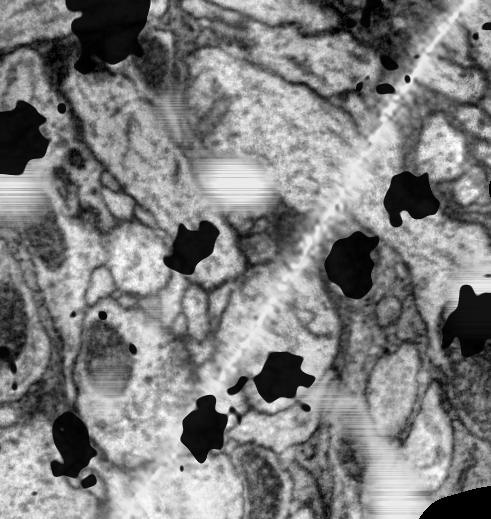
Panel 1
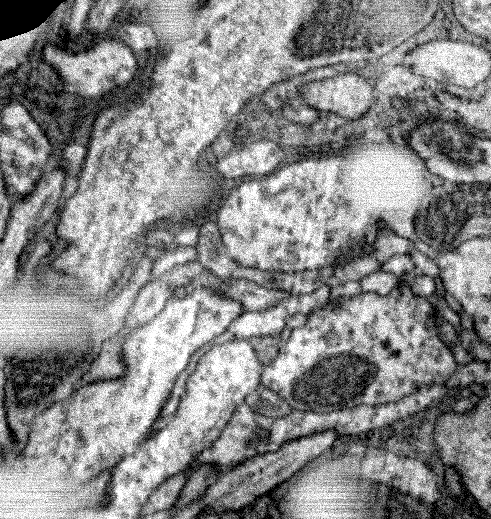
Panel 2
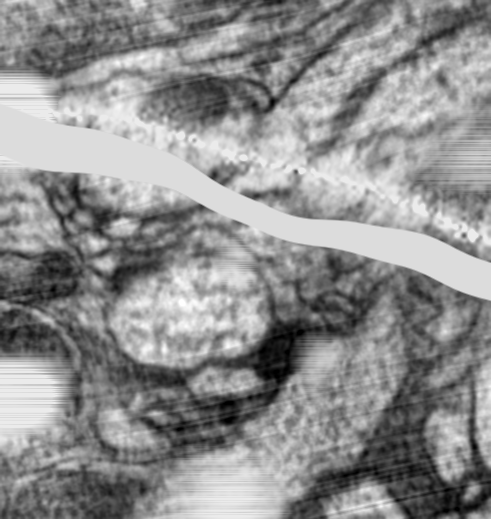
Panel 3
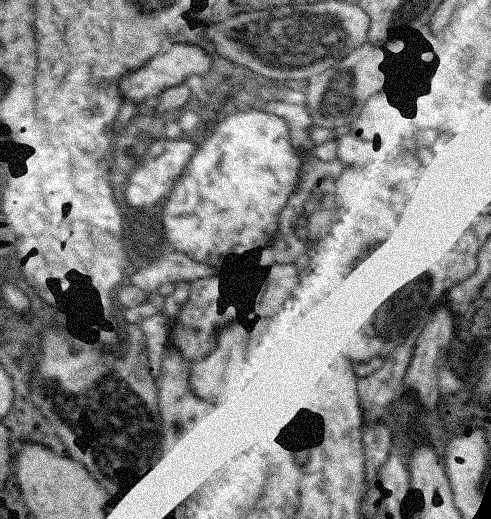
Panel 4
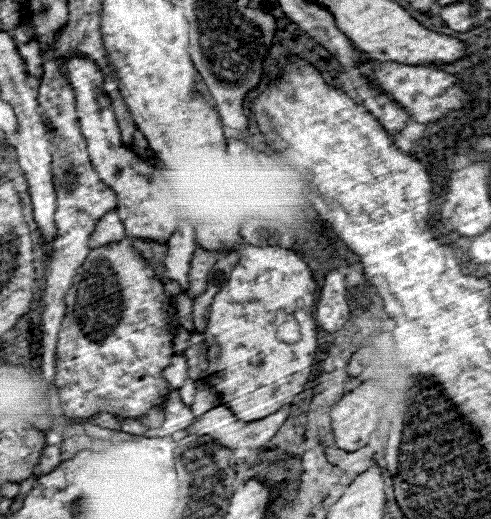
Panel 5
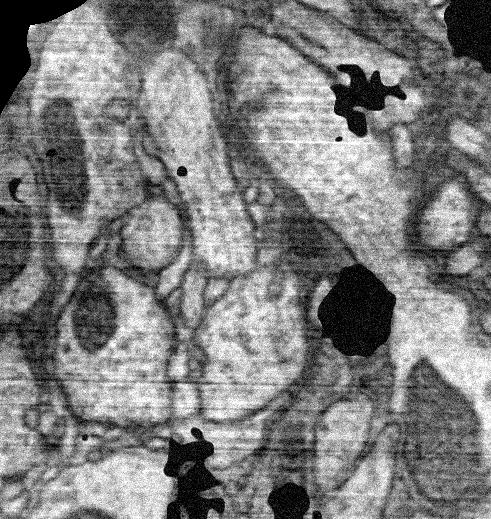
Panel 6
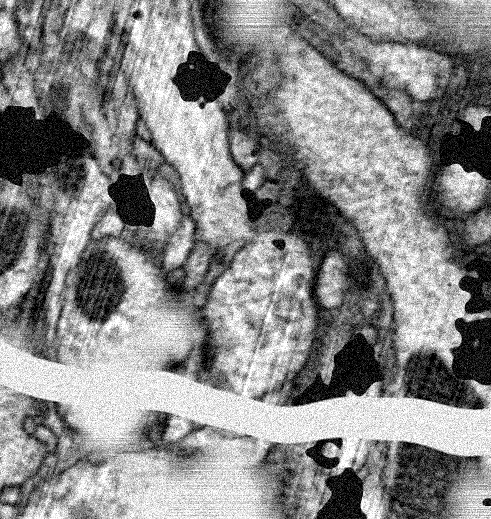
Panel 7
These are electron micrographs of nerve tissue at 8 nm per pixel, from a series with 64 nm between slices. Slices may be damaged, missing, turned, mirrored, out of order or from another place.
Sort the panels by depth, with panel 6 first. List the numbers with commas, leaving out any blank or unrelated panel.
6, 1, 7, 5, 2, 3, 4

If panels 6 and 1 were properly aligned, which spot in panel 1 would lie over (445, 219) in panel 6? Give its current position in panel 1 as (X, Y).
(434, 158)

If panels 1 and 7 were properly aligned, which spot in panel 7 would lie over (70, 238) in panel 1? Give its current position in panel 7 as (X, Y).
(92, 177)

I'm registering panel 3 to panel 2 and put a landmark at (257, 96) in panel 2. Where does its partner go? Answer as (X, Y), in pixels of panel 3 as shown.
(204, 445)

